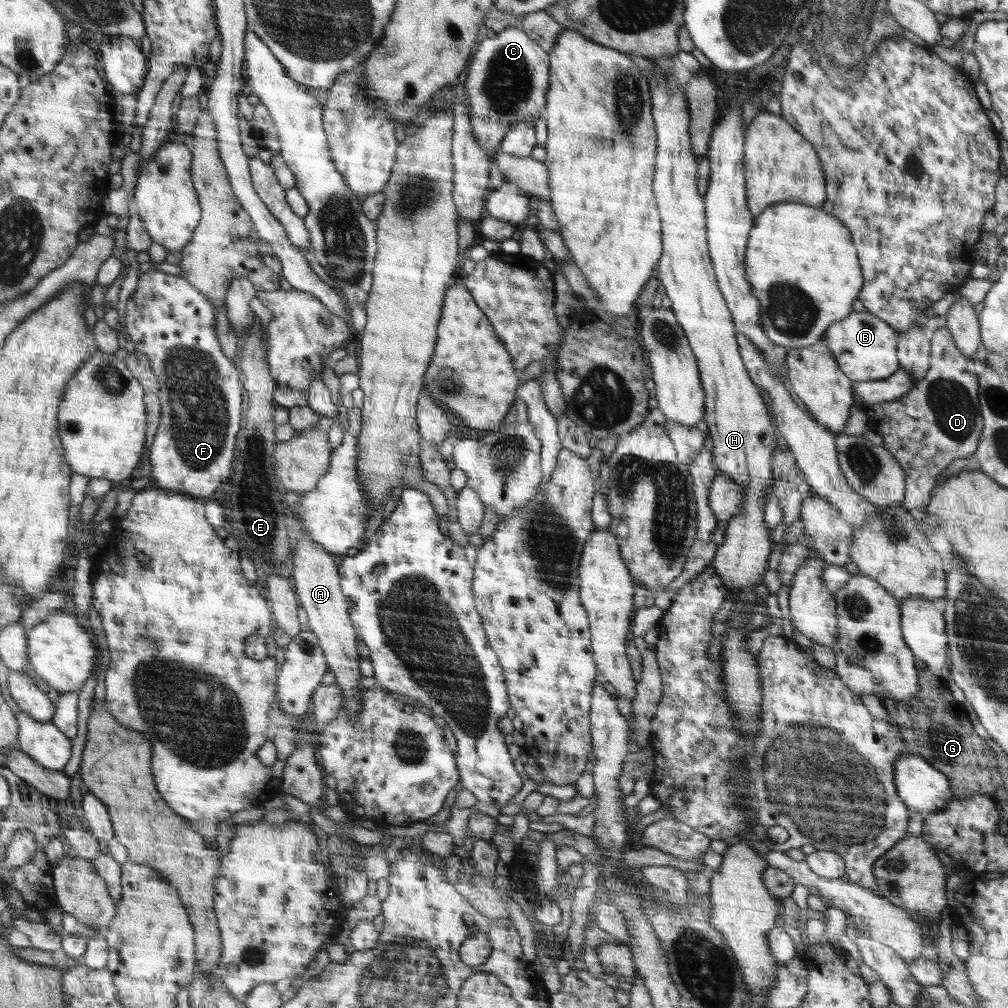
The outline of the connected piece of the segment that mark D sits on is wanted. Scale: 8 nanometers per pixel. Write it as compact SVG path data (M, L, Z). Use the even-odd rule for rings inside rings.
M944 325L938 328L931 339L930 369L927 376L915 384L915 388L903 397L892 402L861 406L871 417L871 432L878 438L887 451L890 451L899 466L904 469L906 478L906 496L900 503L907 511L922 511L929 502L936 487L937 477L951 463L965 460L974 455L983 430L982 416L979 404L979 363L972 358L966 358L957 348Z

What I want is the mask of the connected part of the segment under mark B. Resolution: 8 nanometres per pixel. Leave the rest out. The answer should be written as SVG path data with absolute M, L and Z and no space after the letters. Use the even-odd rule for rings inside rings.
M865 310L864 312L852 312L844 322L836 322L832 326L832 330L828 330L828 334L822 335L821 340L823 340L823 344L829 346L836 362L839 363L840 370L855 384L856 382L880 381L898 372L900 369L898 334L899 332L884 322L882 318L878 318L875 314L870 314Z

